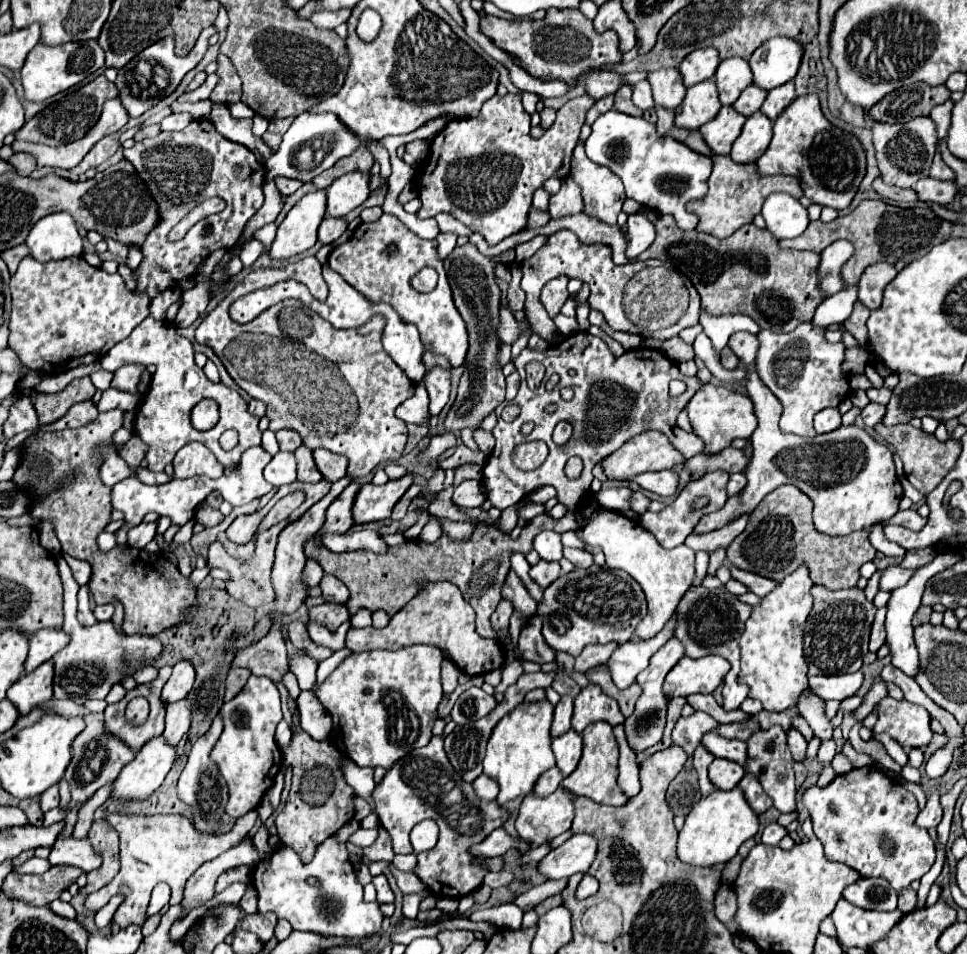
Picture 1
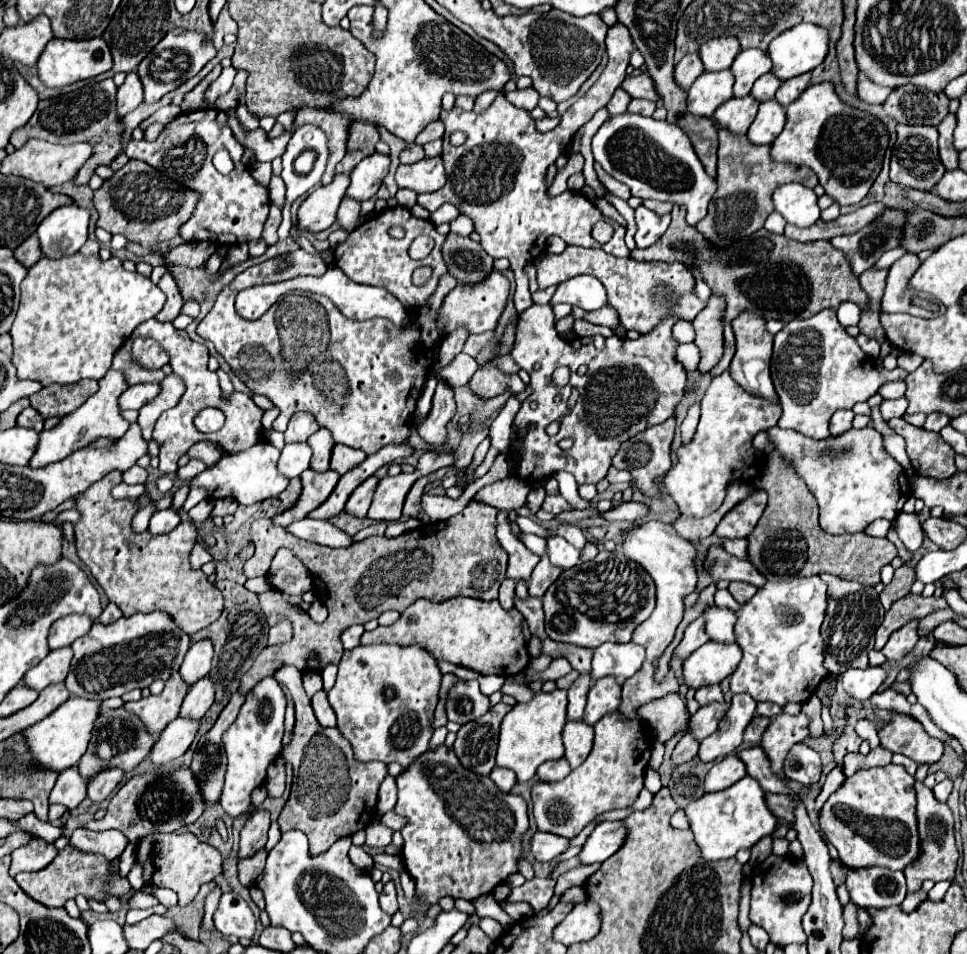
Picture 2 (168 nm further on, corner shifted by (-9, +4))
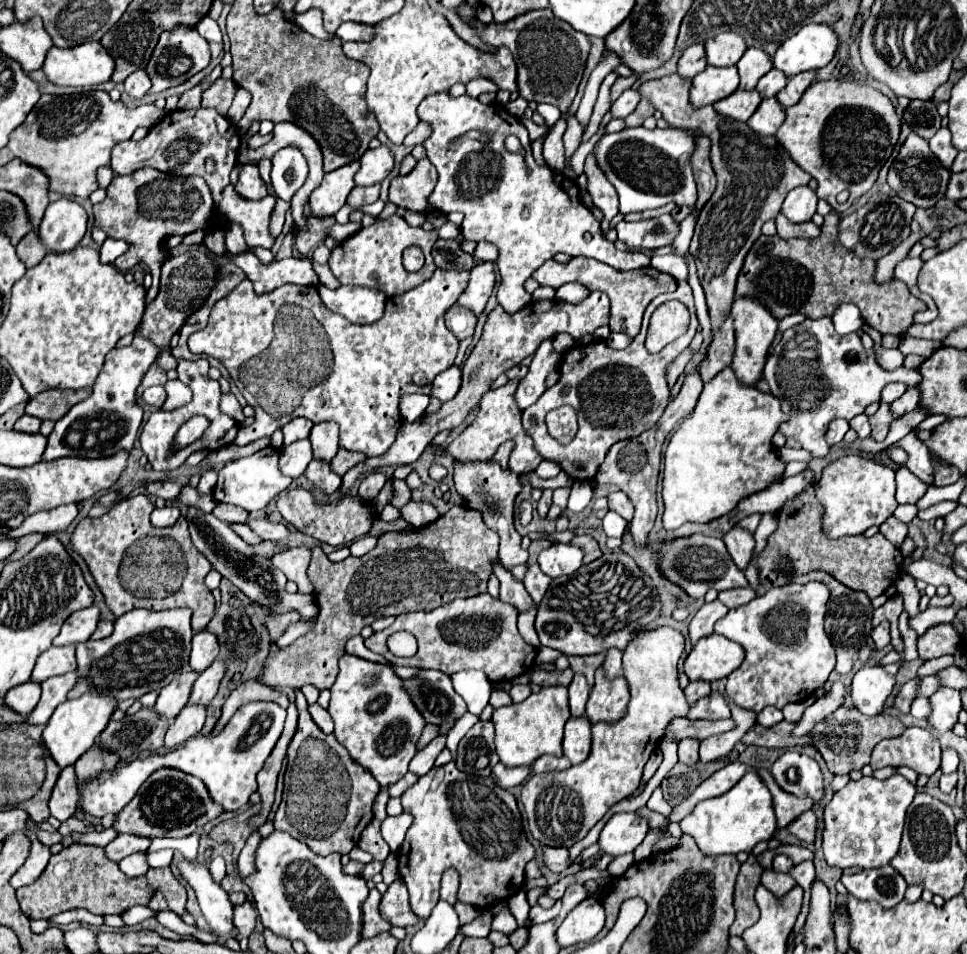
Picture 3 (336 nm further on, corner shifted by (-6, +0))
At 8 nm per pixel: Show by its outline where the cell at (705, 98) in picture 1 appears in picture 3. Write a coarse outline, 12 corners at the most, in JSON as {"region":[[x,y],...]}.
{"region":[[706,67],[692,79],[700,109],[738,89],[736,67]]}

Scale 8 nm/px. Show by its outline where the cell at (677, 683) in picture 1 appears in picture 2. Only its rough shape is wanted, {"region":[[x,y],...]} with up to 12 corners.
{"region":[[707,641],[683,663],[685,685],[721,683],[741,661],[735,643]]}

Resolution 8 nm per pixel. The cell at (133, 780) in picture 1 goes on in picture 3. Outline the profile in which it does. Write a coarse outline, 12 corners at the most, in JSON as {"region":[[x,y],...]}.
{"region":[[186,705],[164,737],[172,751],[204,727],[204,705]]}

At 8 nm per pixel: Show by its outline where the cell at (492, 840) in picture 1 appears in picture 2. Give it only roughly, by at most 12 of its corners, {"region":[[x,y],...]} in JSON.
{"region":[[535,833],[531,853],[553,861],[567,851],[569,841],[553,833]]}

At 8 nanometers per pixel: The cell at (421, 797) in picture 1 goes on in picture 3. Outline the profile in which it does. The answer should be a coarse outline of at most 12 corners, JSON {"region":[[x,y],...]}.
{"region":[[454,761],[402,793],[398,851],[426,919],[446,869],[488,909],[534,857],[514,795]]}

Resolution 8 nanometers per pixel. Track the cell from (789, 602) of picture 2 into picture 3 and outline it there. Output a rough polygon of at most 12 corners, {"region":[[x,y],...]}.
{"region":[[790,583],[730,609],[726,695],[756,713],[814,695],[836,665],[828,587]]}

